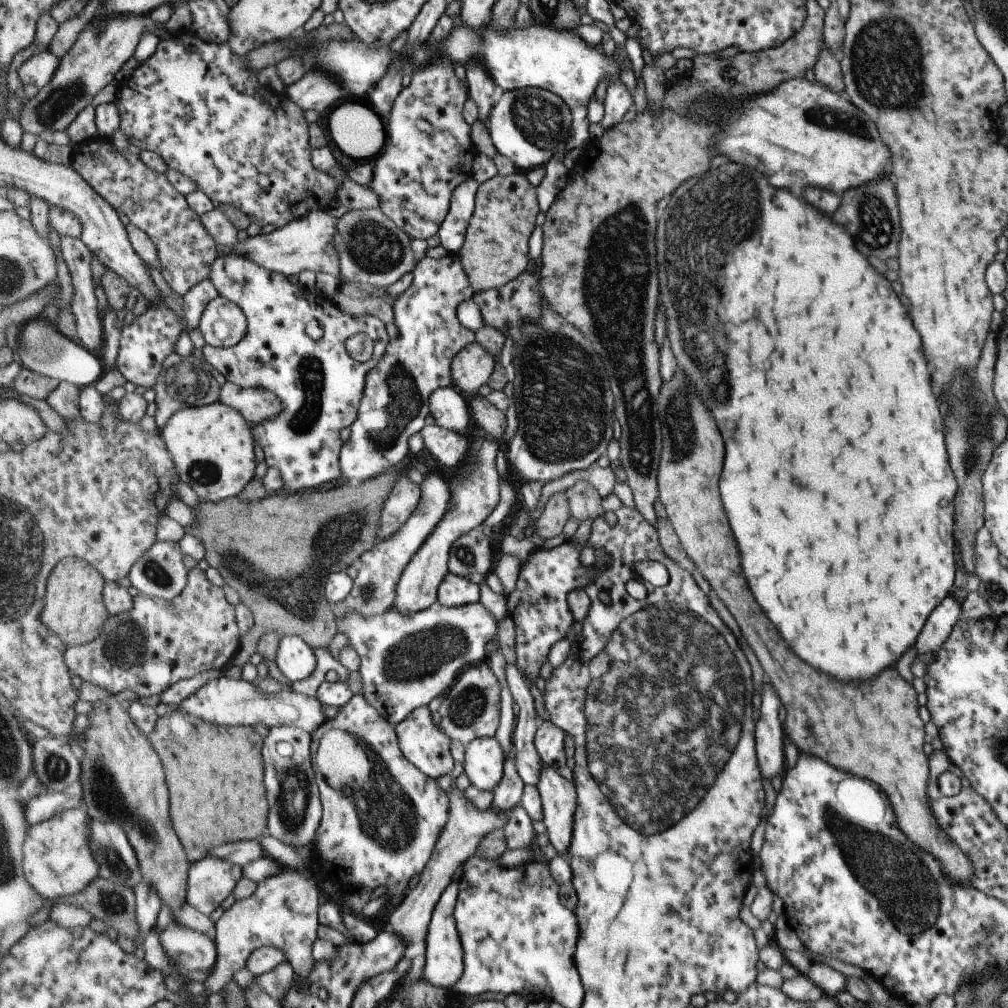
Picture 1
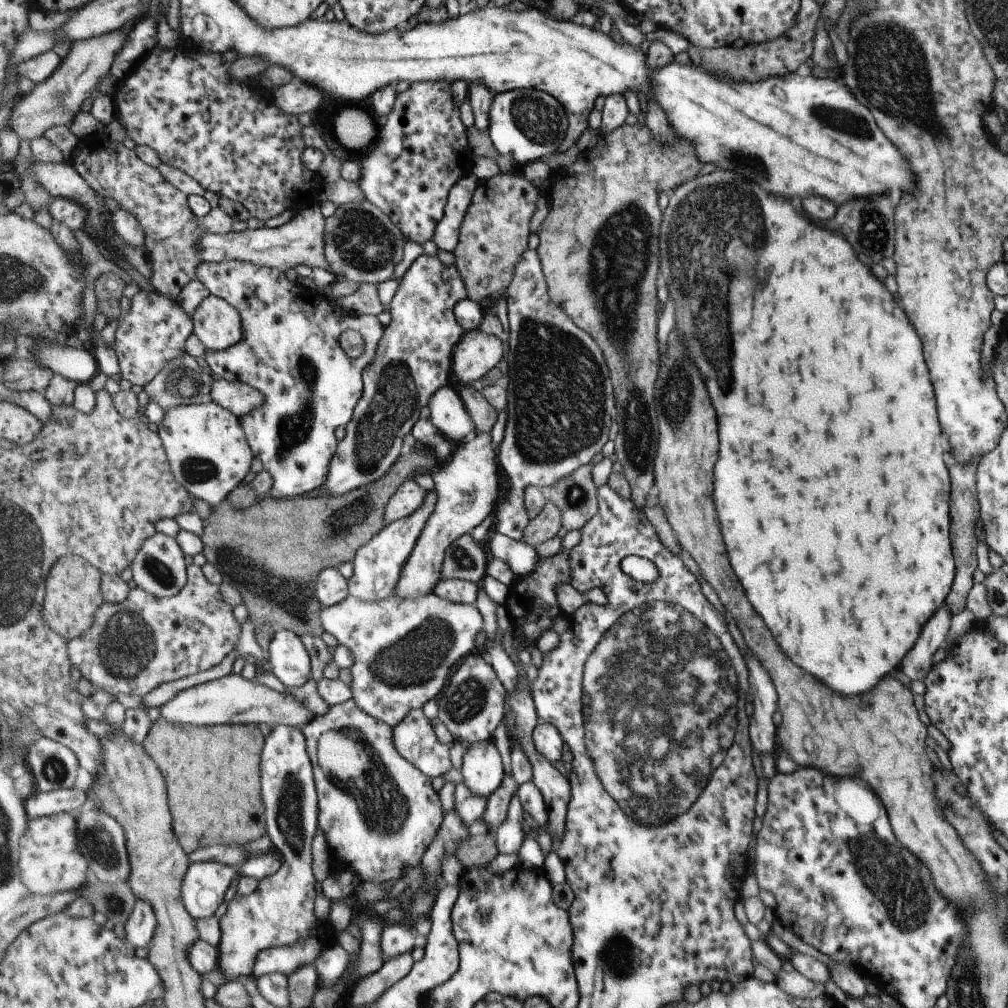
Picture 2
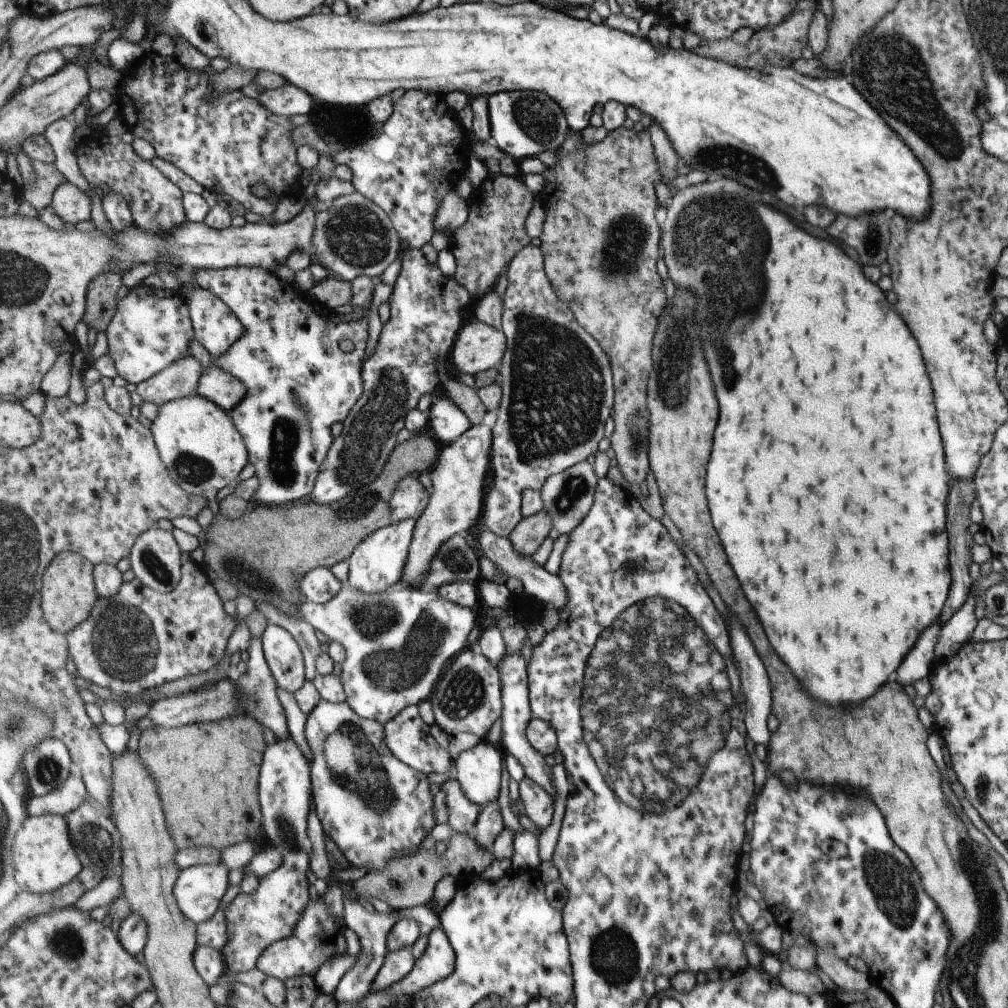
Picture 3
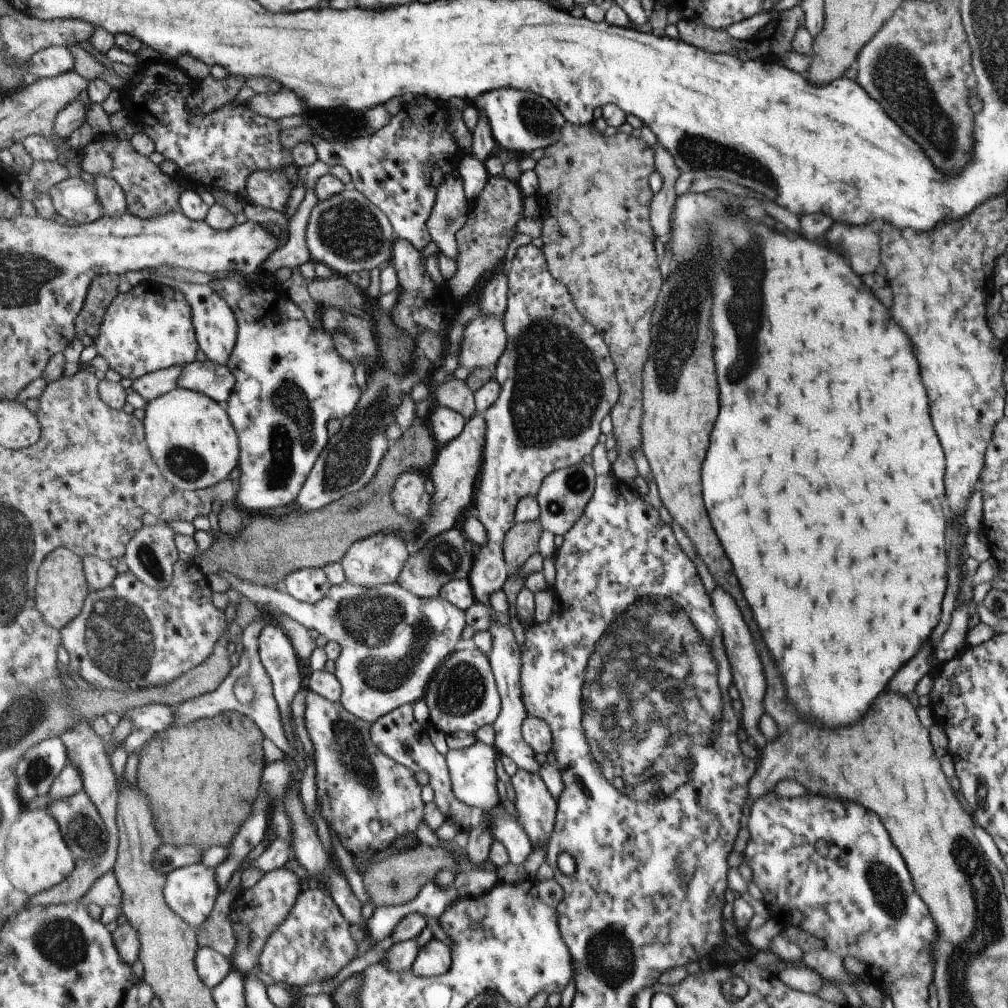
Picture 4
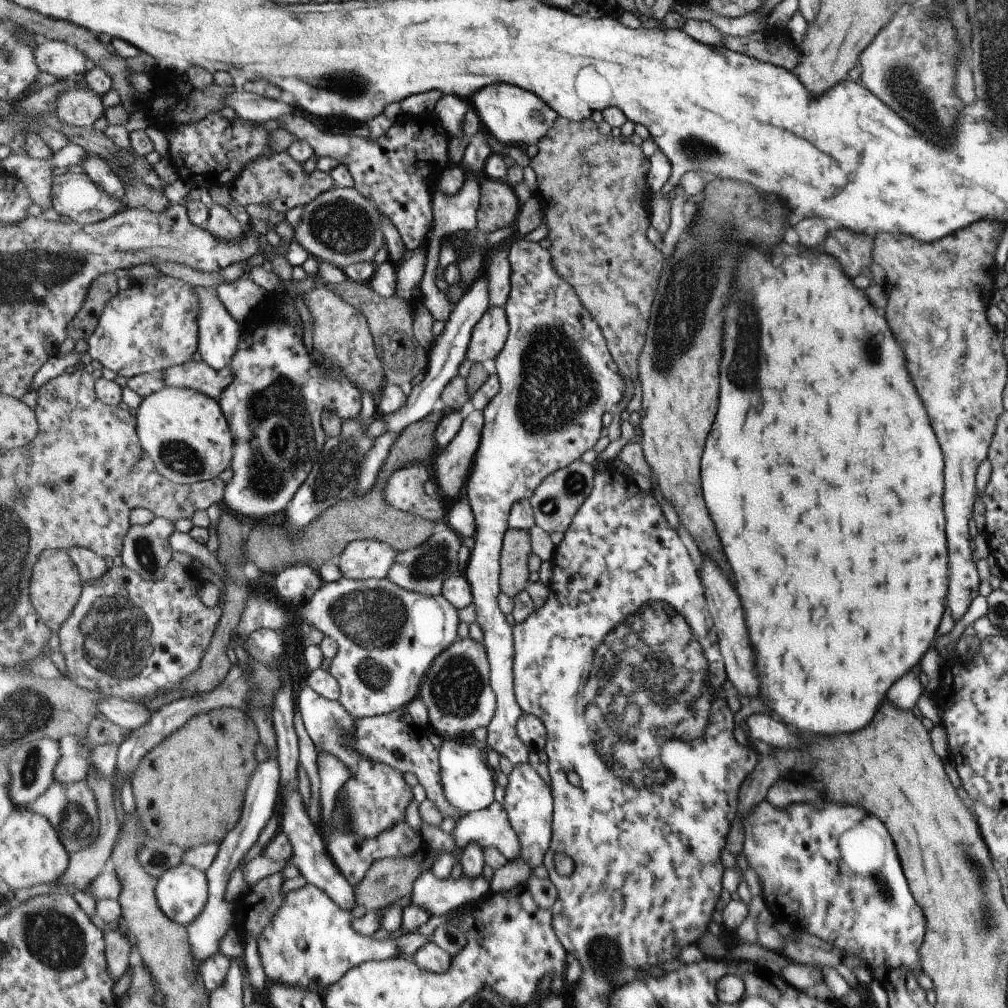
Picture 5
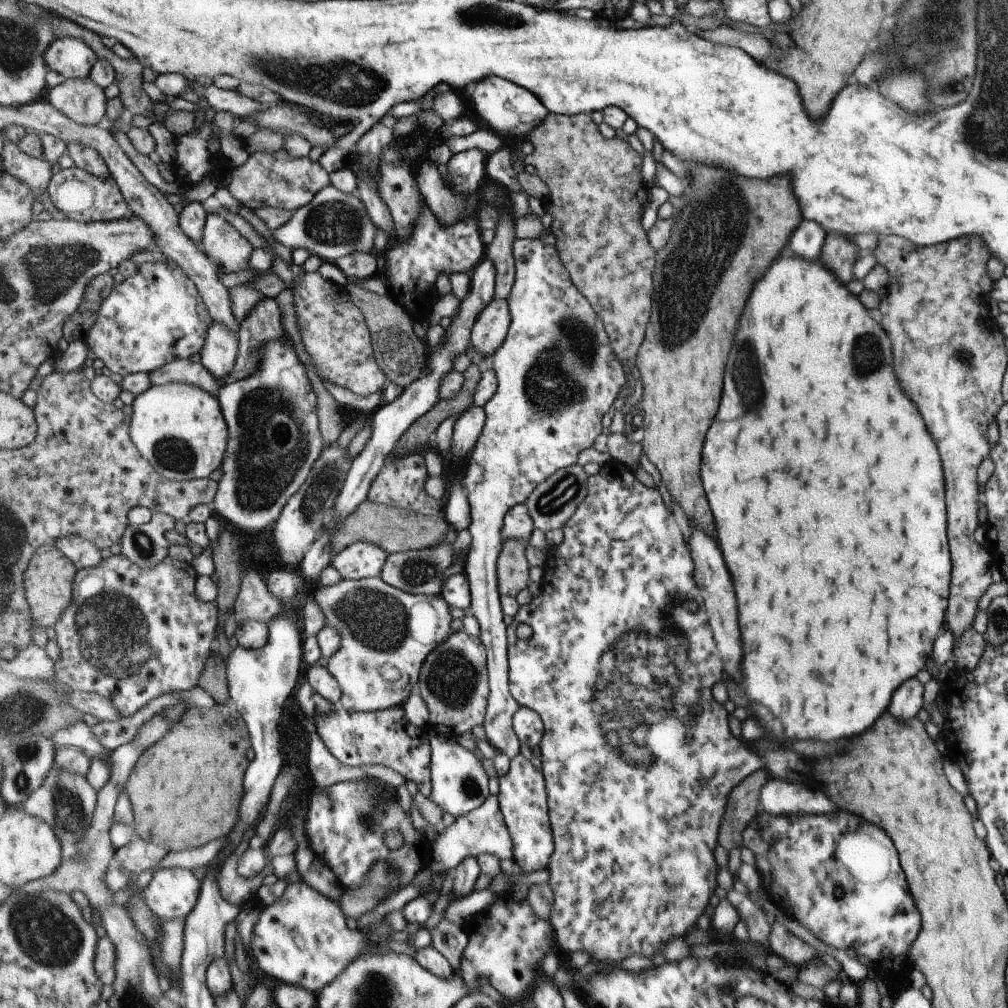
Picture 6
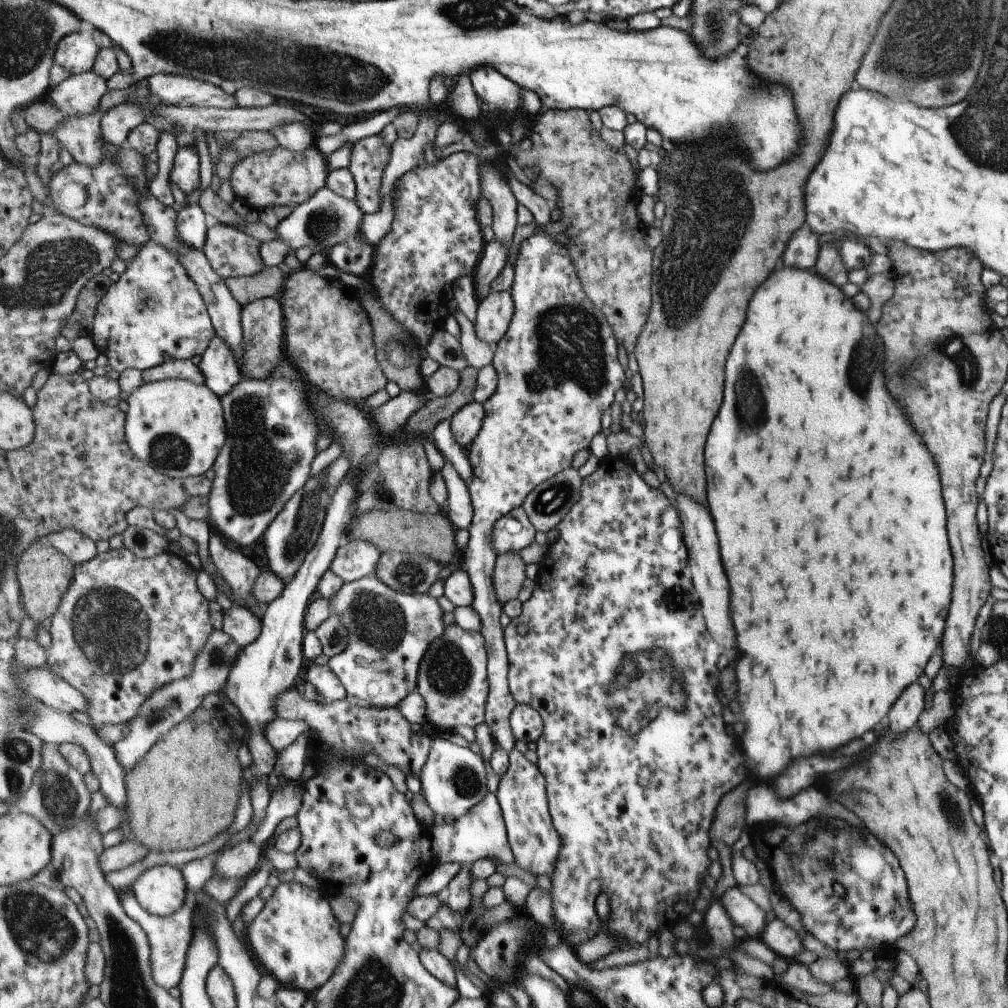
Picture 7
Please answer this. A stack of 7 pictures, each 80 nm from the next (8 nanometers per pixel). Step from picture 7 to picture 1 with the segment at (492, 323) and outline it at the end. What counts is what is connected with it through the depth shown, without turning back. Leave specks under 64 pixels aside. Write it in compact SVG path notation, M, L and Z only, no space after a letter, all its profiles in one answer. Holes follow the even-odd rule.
M479 342L464 348L454 358L452 367L452 385L462 392L463 396L477 396L477 392L493 376L497 361Z

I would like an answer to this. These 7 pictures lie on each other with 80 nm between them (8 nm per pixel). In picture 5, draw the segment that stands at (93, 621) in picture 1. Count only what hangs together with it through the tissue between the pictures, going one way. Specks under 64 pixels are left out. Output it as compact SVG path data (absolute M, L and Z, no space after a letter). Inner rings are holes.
M50 549L43 552L42 558L35 565L34 583L31 589L31 600L35 603L38 615L45 624L57 634L62 624L70 618L82 598L84 580L78 565L70 552L65 549Z

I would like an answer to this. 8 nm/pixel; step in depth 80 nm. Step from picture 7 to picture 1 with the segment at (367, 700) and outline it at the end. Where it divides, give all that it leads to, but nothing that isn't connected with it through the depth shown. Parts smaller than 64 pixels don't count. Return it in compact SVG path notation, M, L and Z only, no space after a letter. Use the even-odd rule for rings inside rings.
M437 601L431 608L422 610L422 612L418 612L411 617L400 613L394 606L387 611L385 615L378 615L377 617L364 617L360 615L361 613L351 610L347 610L345 613L348 615L341 621L338 621L338 632L345 634L349 639L350 645L355 647L360 654L362 665L360 666L359 674L363 682L362 694L365 695L366 699L395 726L403 722L406 718L409 718L409 715L414 710L417 710L417 708L428 705L438 696L445 695L446 692L458 682L459 676L461 676L466 668L476 665L477 663L488 662L487 646L489 646L489 642L491 642L493 638L496 638L495 634L498 633L499 623L495 620L495 616L480 603L473 603L460 607L446 607Z

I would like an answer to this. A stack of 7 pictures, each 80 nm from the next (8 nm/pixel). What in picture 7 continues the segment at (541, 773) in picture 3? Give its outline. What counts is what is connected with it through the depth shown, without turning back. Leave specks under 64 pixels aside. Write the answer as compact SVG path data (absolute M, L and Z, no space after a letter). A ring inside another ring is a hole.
M539 232L528 239L520 242L518 246L518 252L516 256L515 270L516 277L512 286L511 294L514 297L515 303L515 314L513 315L509 330L505 333L501 342L495 347L494 361L492 362L497 369L499 375L499 382L495 394L484 404L486 408L487 416L485 417L481 432L477 435L477 438L469 446L469 458L472 464L472 479L467 482L472 496L474 506L474 519L472 525L469 528L469 541L467 546L463 550L463 562L461 562L461 568L467 571L470 576L471 582L474 585L474 603L472 608L478 613L480 622L482 625L483 636L486 637L486 647L488 650L488 679L490 680L490 696L488 703L486 704L486 722L491 729L491 734L496 740L496 744L499 747L503 747L508 753L516 748L515 733L513 732L510 718L518 705L518 702L514 699L510 689L510 657L508 656L508 648L506 645L506 635L503 624L501 624L501 616L503 616L504 607L498 599L496 593L496 584L494 583L494 572L498 562L498 552L494 547L494 530L495 525L499 522L500 518L503 518L506 514L509 514L512 510L517 507L523 507L527 496L537 488L542 482L553 478L557 473L563 472L564 470L570 469L573 466L573 458L577 456L577 452L581 452L583 448L589 449L591 446L591 440L599 434L599 432L605 432L605 429L601 428L601 418L603 414L613 406L615 398L617 398L617 390L623 387L625 384L625 368L621 366L619 362L619 350L617 350L617 344L620 342L617 340L607 316L605 313L593 304L590 296L587 296L581 279L576 271L575 263L572 261L570 252L566 247L566 244L558 244L555 242L553 235L545 234L545 232Z

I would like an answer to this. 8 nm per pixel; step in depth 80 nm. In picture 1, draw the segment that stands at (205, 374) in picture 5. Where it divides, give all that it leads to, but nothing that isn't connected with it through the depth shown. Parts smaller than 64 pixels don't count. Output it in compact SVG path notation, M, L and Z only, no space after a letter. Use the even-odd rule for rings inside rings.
M223 380L219 402L239 409L253 426L274 421L284 411L275 392L255 386L245 388L234 381Z

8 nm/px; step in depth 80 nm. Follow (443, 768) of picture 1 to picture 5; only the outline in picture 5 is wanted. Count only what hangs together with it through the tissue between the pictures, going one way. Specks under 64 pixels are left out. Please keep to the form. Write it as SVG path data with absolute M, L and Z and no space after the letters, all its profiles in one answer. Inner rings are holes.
M407 707L376 717L355 719L356 739L358 743L355 748L364 757L390 764L403 772L412 772L418 776L420 784L425 788L428 800L436 805L444 818L453 818L457 824L466 814L458 809L446 795L442 783L442 764L440 763L440 752L431 744L431 738L425 727L415 724Z

